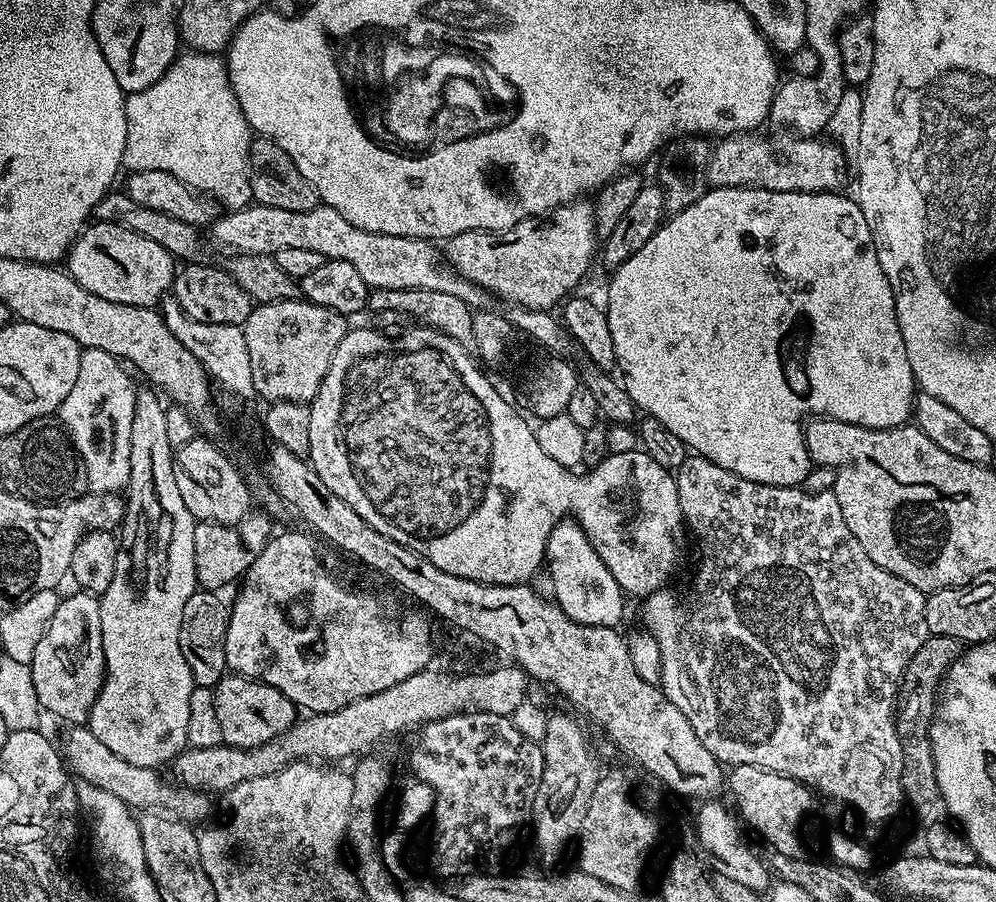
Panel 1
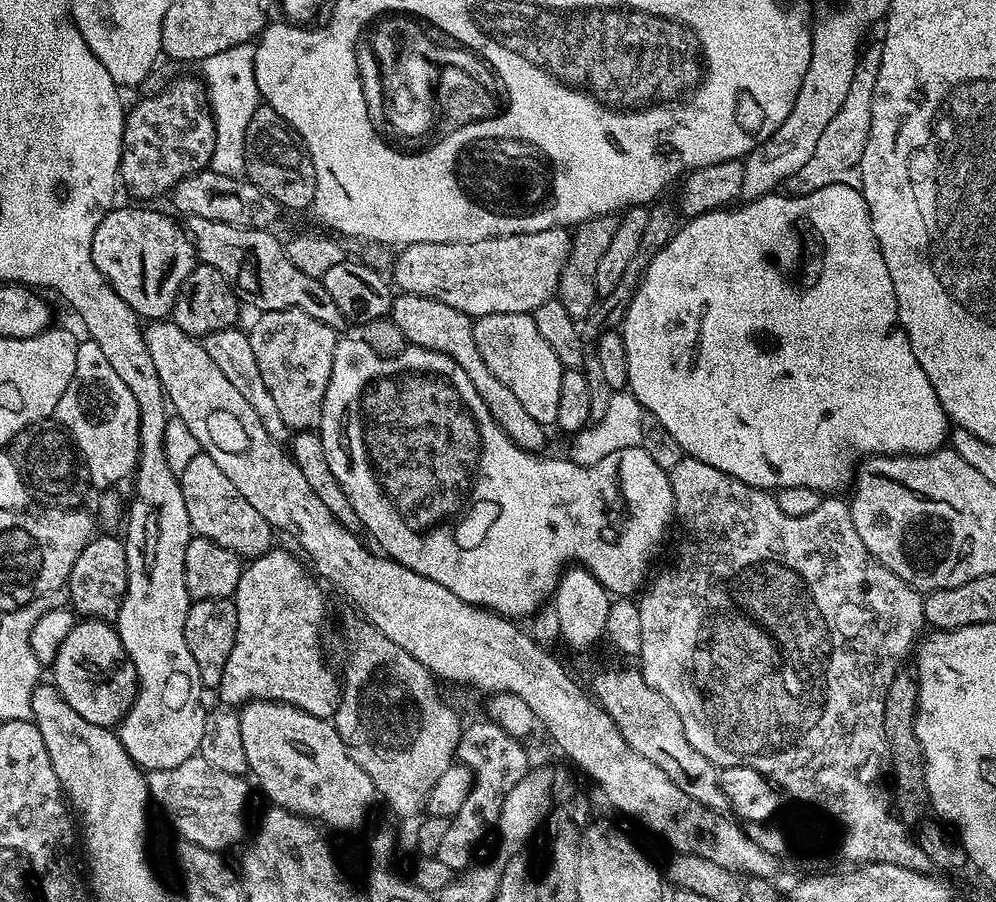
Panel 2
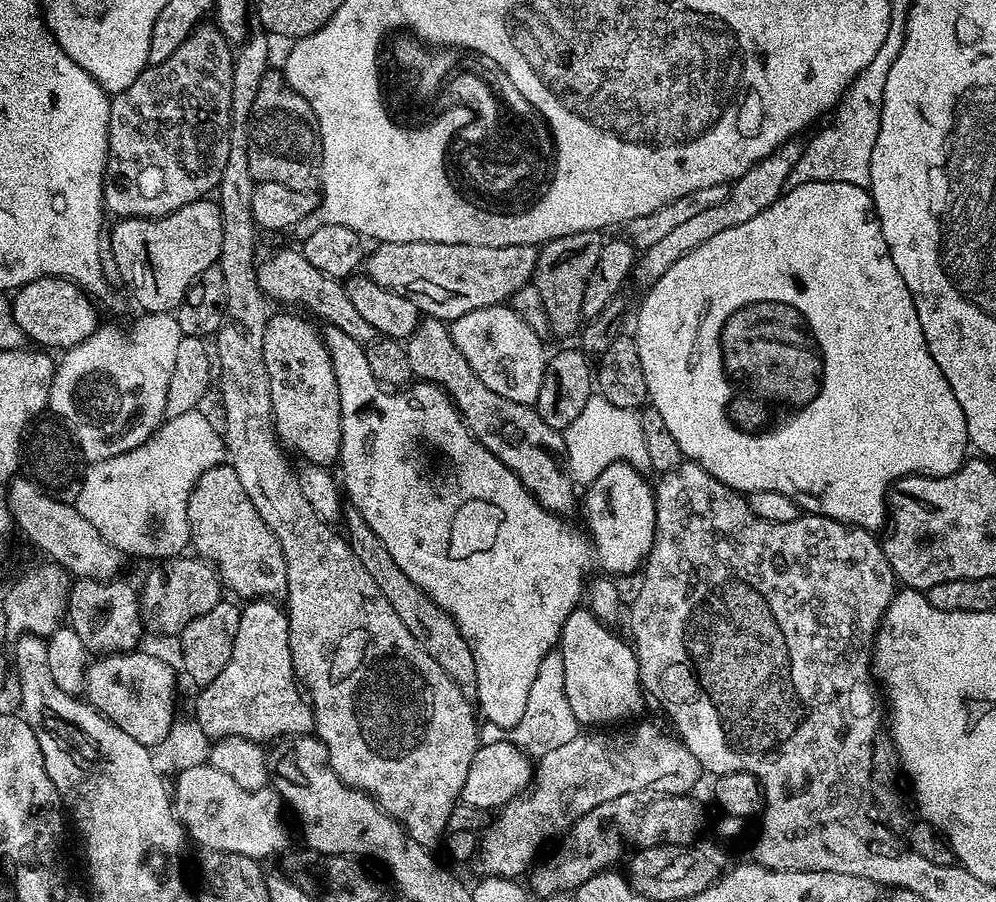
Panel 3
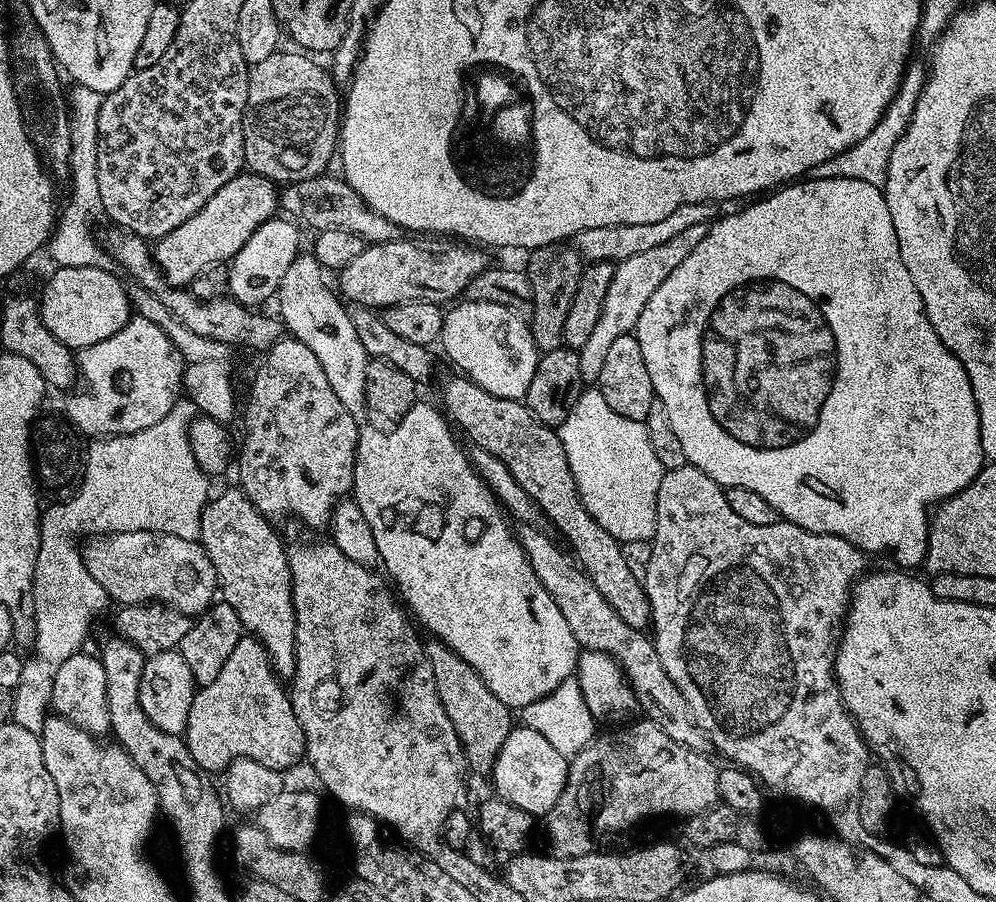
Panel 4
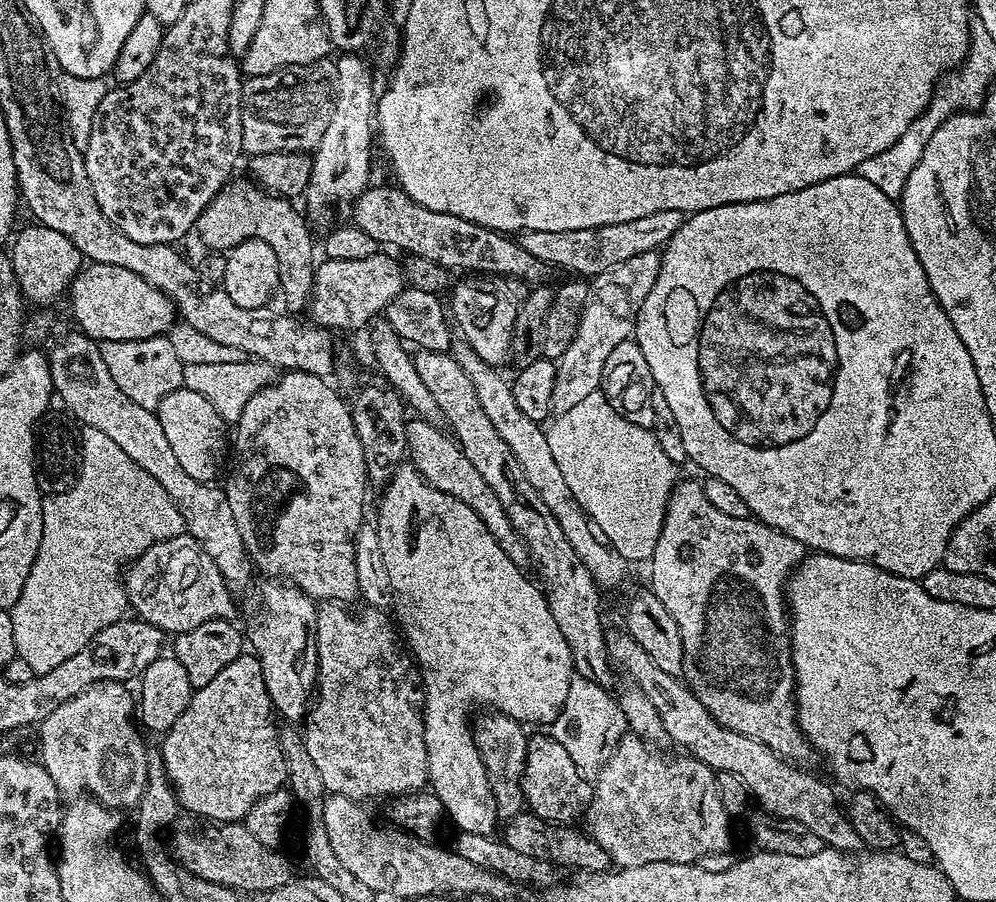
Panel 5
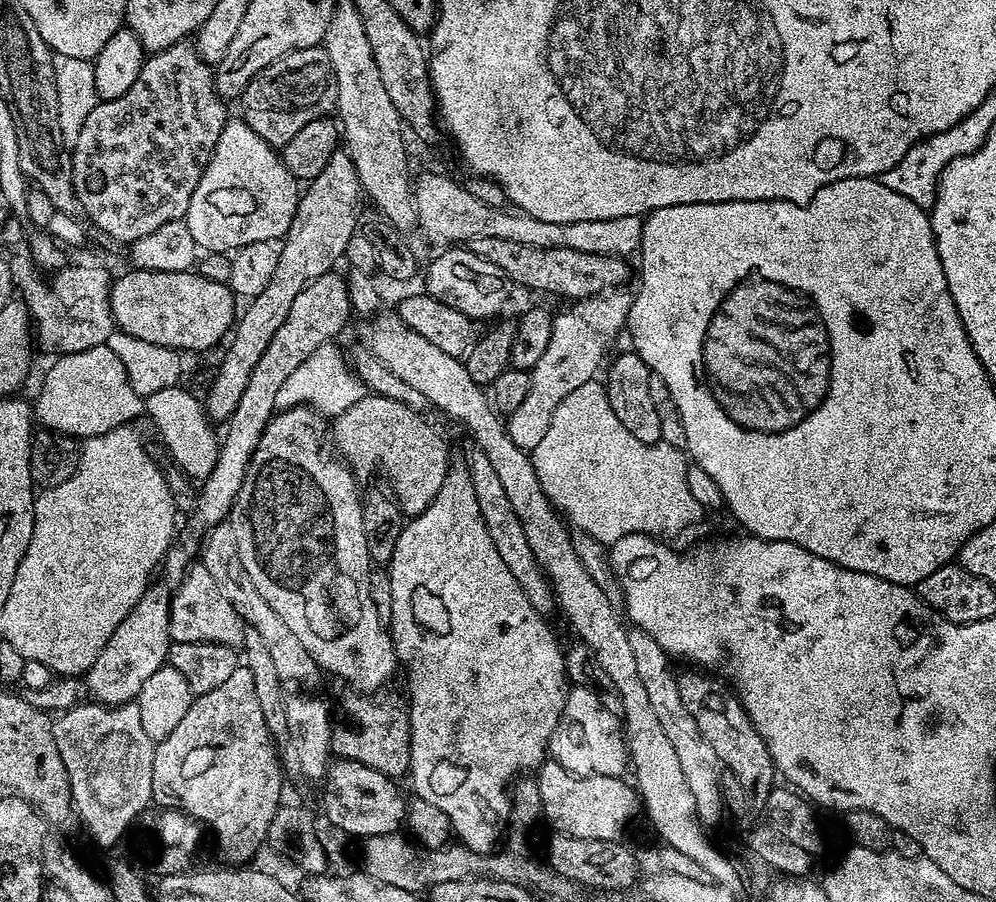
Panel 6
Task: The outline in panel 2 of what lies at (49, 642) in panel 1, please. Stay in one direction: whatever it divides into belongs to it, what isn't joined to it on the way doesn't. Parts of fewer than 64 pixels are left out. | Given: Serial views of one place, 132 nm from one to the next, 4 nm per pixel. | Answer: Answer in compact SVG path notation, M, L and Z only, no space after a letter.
M84 618L77 622L58 646L50 671L51 683L56 685L70 710L86 718L86 722L94 722L94 726L115 729L136 697L136 671L128 661L120 635L106 620Z

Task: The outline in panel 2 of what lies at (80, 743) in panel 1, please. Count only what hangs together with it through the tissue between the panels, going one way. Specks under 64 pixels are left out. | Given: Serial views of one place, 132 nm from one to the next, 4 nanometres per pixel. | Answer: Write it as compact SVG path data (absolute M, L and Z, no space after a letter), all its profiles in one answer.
M197 754L182 762L182 766L174 766L174 770L148 772L146 781L149 797L155 807L157 804L164 811L179 839L219 854L223 848L245 839L244 807L248 804L249 781L244 776L223 773Z

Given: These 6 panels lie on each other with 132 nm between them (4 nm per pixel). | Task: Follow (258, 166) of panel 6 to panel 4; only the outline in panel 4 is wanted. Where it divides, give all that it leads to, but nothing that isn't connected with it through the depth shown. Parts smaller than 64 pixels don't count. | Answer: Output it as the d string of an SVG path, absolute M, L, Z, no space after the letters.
M301 254L290 262L286 274L282 274L282 282L278 289L280 300L279 319L293 340L302 342L318 358L322 371L330 382L334 394L338 394L342 406L350 410L357 418L366 412L364 391L366 390L366 370L370 357L358 339L354 330L354 322L350 322L350 314L345 301L335 291L328 289L326 269L312 254Z

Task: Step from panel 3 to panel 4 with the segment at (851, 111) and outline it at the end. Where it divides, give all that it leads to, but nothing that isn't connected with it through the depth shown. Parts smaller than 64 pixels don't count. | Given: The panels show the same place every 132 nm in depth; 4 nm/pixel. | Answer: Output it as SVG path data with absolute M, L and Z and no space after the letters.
M915 66L909 67L900 82L900 88L896 92L896 96L888 103L887 110L882 114L878 124L874 126L874 130L870 130L870 134L866 134L866 138L862 138L862 142L852 144L846 150L842 150L842 154L834 154L834 158L814 166L810 173L811 179L858 178L862 182L884 185L888 173L888 156L894 150L898 138L902 138L902 134L914 114L914 106L918 102L925 83L925 73L923 71L919 72Z

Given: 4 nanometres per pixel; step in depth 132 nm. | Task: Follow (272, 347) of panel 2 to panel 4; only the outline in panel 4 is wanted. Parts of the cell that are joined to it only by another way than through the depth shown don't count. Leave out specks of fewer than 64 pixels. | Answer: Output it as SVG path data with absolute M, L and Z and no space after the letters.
M282 338L263 356L244 410L244 445L240 448L238 487L269 522L277 522L283 516L297 516L308 528L327 529L336 505L352 490L360 437L357 417L342 406L318 358L314 358L314 353L302 342Z

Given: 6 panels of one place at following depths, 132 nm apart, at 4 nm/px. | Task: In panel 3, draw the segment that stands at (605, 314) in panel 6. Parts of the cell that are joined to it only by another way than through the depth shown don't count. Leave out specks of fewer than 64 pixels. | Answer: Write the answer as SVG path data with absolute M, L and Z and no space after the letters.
M796 142L783 144L776 152L772 152L764 160L758 161L742 178L738 178L728 189L726 202L718 202L718 206L710 206L710 210L701 210L697 216L690 218L690 222L679 224L670 234L664 237L654 246L643 249L639 253L634 269L635 279L640 279L644 286L651 286L659 276L666 274L678 258L686 258L690 250L702 246L702 242L710 242L714 234L722 234L722 230L731 230L733 226L742 226L742 222L750 222L766 210L775 200L784 195L786 178L790 176L790 170L794 162L798 162L801 145Z

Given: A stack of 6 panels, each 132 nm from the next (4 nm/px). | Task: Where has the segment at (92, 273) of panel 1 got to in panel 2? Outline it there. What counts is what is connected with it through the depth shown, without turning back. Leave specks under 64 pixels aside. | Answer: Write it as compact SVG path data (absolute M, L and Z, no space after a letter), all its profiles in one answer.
M136 206L140 208L113 207L111 212L98 222L98 230L94 230L92 257L94 266L104 275L105 281L130 306L136 315L148 322L163 320L176 305L178 294L182 290L182 282L186 282L189 274L198 263L196 247L183 227L180 228L168 216L155 212L152 206Z

